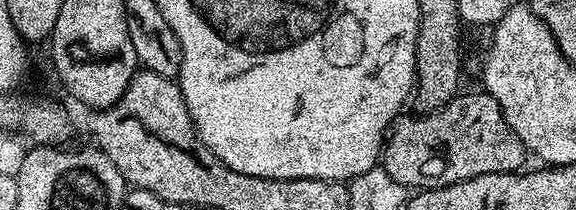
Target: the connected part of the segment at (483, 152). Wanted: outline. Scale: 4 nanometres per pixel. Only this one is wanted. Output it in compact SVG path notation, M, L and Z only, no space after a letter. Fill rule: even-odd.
M464 91L435 112L400 115L385 137L381 167L408 190L444 188L481 174L520 171L529 160L527 149L505 122L497 98L478 91Z

